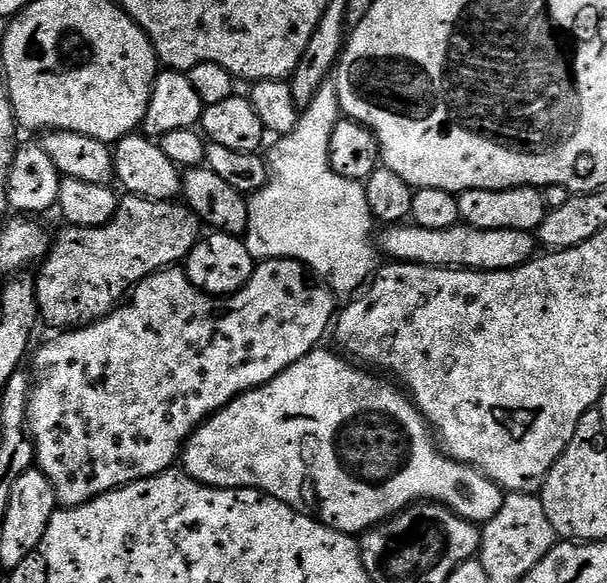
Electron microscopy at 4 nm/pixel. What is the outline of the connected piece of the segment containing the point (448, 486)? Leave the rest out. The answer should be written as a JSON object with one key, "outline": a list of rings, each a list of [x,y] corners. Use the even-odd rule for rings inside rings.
{"outline":[[[315,349],[307,353],[299,361],[295,361],[295,365],[291,365],[286,371],[276,375],[271,382],[265,383],[262,387],[254,387],[252,391],[246,391],[238,399],[232,399],[222,411],[216,411],[209,419],[206,419],[189,436],[189,441],[183,448],[184,474],[190,475],[196,483],[202,483],[208,487],[249,487],[253,491],[260,491],[263,495],[270,495],[272,499],[283,501],[288,507],[294,507],[302,515],[314,516],[331,529],[354,537],[360,536],[371,527],[376,527],[378,523],[385,522],[386,519],[392,519],[405,508],[414,506],[415,501],[440,503],[442,507],[454,511],[459,518],[478,525],[484,525],[497,516],[503,498],[502,488],[492,483],[477,467],[451,459],[440,450],[435,442],[434,432],[426,423],[425,418],[421,416],[420,411],[414,407],[412,398],[400,386],[394,385],[388,378],[376,379],[373,376],[376,374],[354,365],[336,350],[333,350],[334,352],[321,350]]]}

